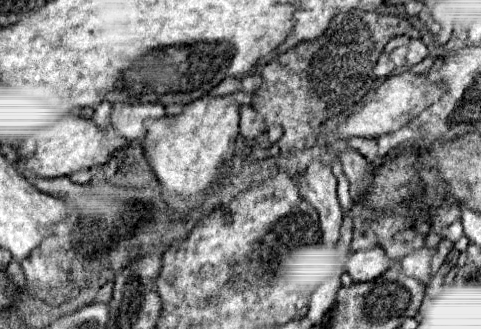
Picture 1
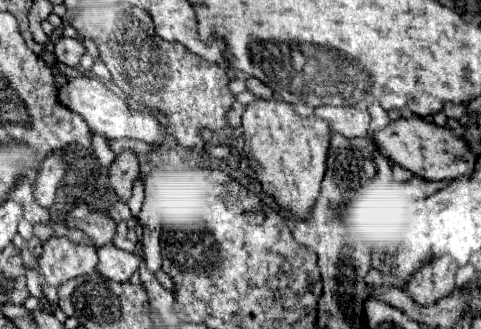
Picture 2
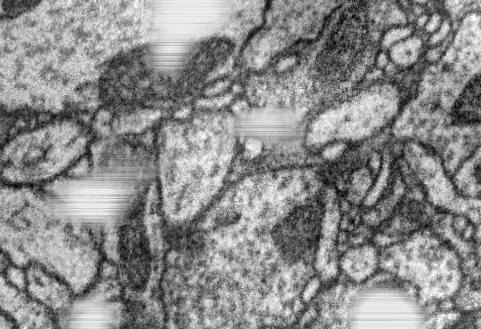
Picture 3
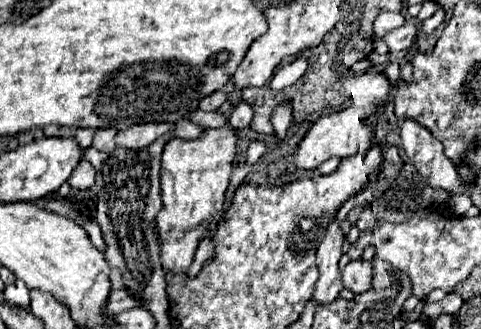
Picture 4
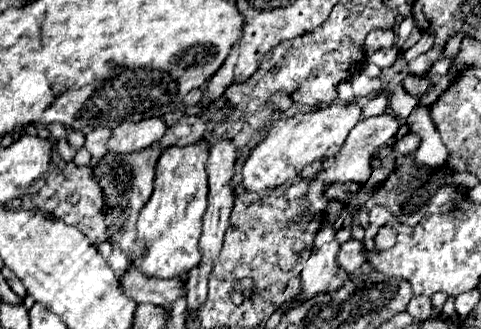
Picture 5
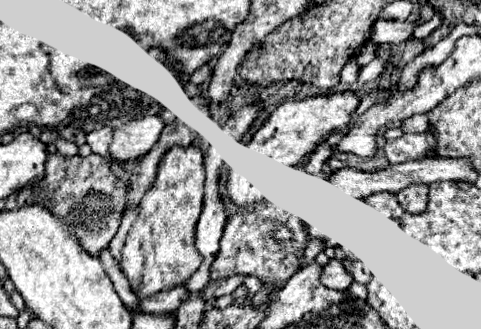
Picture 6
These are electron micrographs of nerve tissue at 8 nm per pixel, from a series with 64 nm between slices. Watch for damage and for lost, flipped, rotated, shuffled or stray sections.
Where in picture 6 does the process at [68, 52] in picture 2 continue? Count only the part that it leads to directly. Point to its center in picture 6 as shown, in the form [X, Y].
[385, 32]

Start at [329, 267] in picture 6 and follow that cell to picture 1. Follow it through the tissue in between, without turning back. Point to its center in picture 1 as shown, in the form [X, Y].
[363, 267]

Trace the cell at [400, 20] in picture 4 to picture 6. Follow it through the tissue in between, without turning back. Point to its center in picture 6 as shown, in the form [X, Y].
[398, 11]

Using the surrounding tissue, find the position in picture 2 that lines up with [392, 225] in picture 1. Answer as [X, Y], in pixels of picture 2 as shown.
[88, 225]

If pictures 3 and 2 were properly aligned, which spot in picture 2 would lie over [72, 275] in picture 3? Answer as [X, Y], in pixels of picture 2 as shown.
[408, 275]

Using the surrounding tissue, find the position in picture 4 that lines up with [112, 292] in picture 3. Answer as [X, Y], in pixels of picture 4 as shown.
[114, 305]

